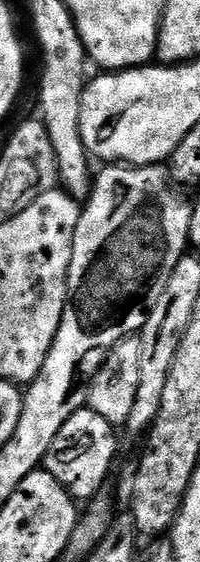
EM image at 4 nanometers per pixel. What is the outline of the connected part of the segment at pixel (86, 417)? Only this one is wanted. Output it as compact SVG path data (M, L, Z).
M89 407L76 411L64 427L60 427L60 435L52 439L52 447L48 447L48 455L44 462L46 472L51 473L71 497L79 502L89 502L90 498L103 492L106 476L114 465L114 456L118 453L118 437L115 426L104 419L96 410Z

